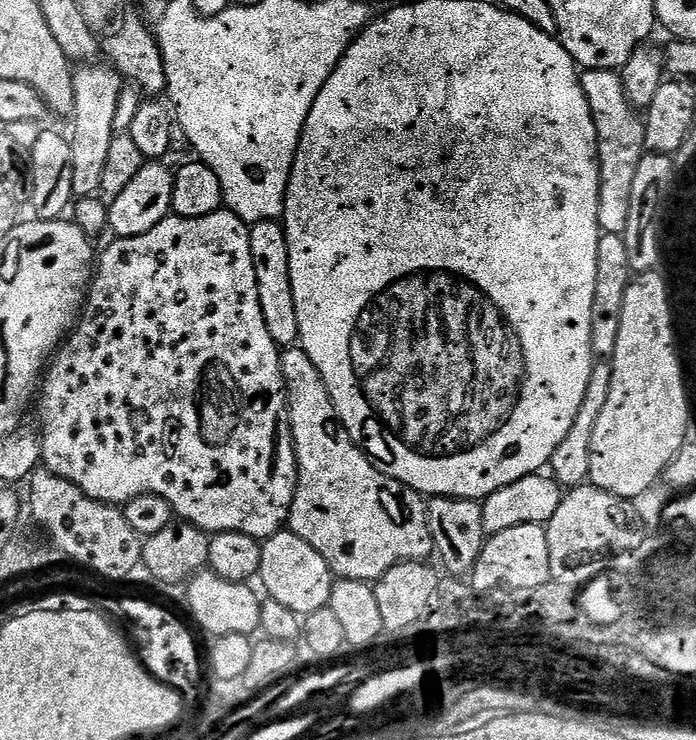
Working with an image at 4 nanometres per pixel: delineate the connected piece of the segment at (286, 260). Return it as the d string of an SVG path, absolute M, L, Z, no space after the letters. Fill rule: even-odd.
M275 220L258 222L249 227L250 250L254 258L254 278L258 282L258 302L262 306L262 318L266 318L266 330L270 330L270 338L278 346L292 346L300 339L298 326L298 310L294 310L294 290L290 282L290 250L286 242L283 223Z

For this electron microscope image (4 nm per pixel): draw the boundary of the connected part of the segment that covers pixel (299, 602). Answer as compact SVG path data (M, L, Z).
M281 530L260 545L262 550L262 566L259 583L264 583L267 599L280 602L296 616L305 618L315 611L329 607L331 588L334 581L330 566L310 542L302 542L298 534L290 530Z

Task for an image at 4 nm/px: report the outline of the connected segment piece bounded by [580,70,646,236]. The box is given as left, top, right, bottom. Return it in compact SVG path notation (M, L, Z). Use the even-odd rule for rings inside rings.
M588 70L581 75L580 85L590 102L590 114L596 127L596 157L600 160L600 189L598 190L598 222L601 233L623 236L626 221L630 219L630 194L634 191L634 174L638 174L638 162L646 154L644 146L645 117L626 98L619 75L612 70Z

